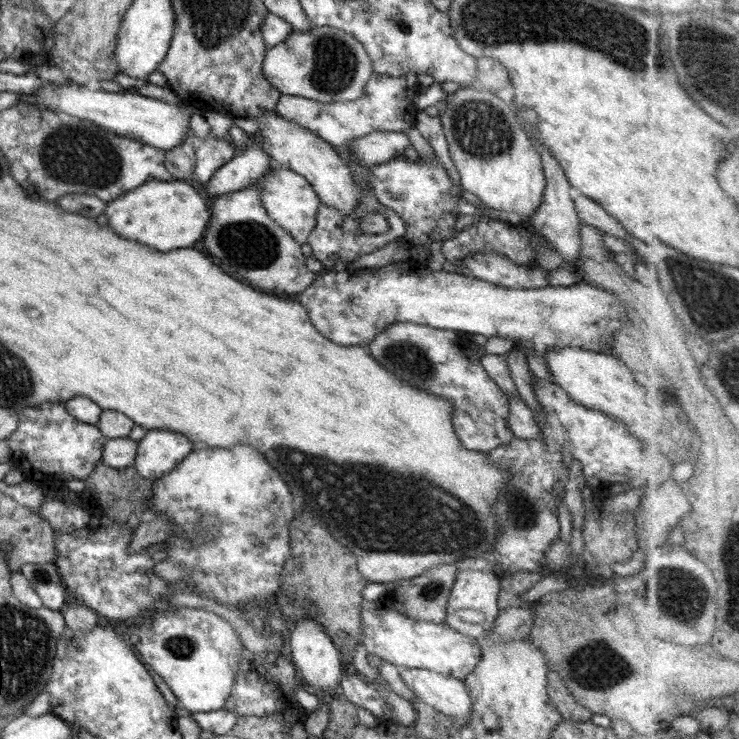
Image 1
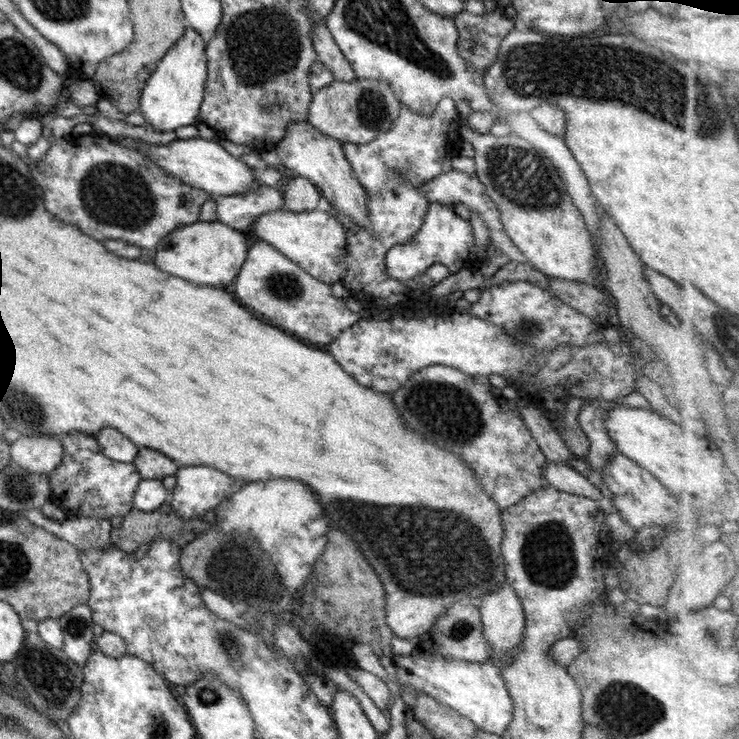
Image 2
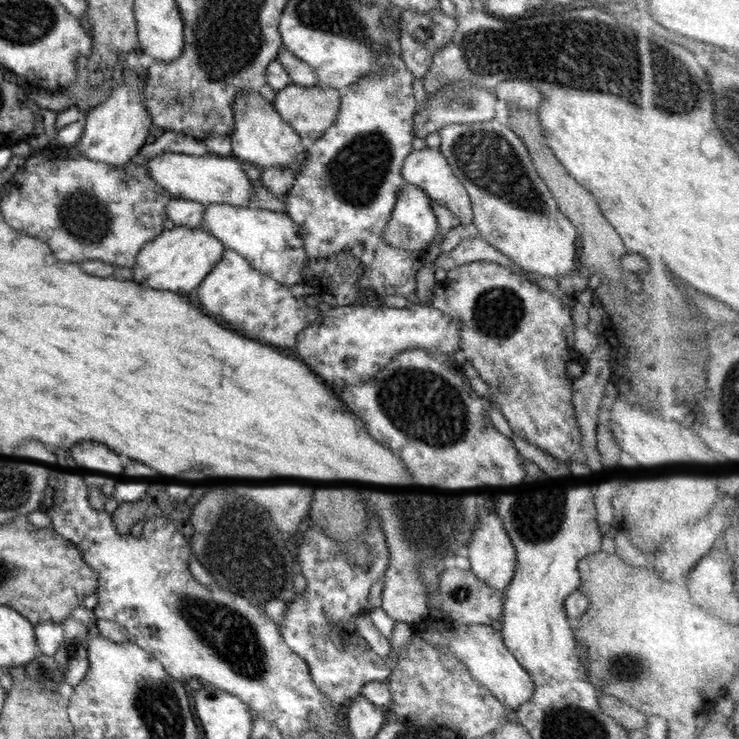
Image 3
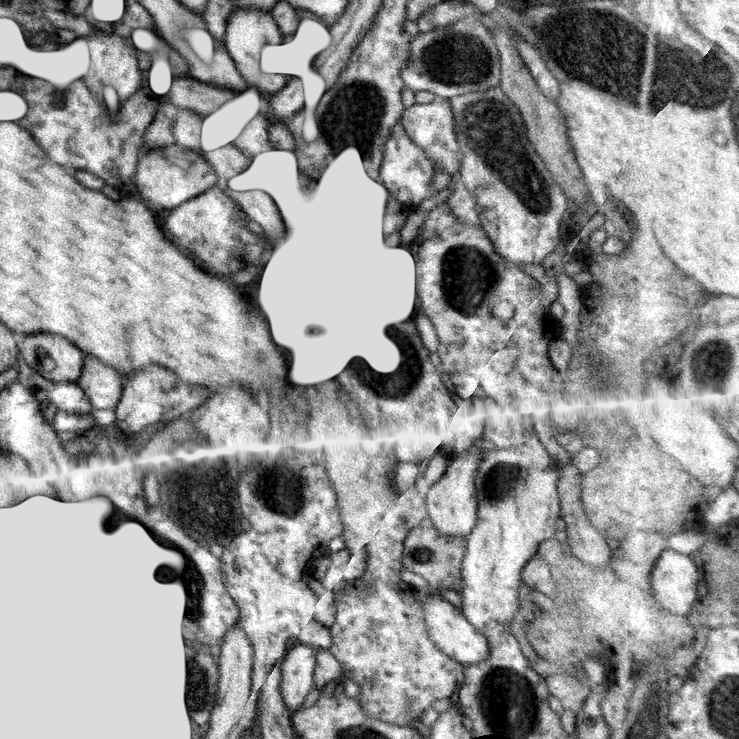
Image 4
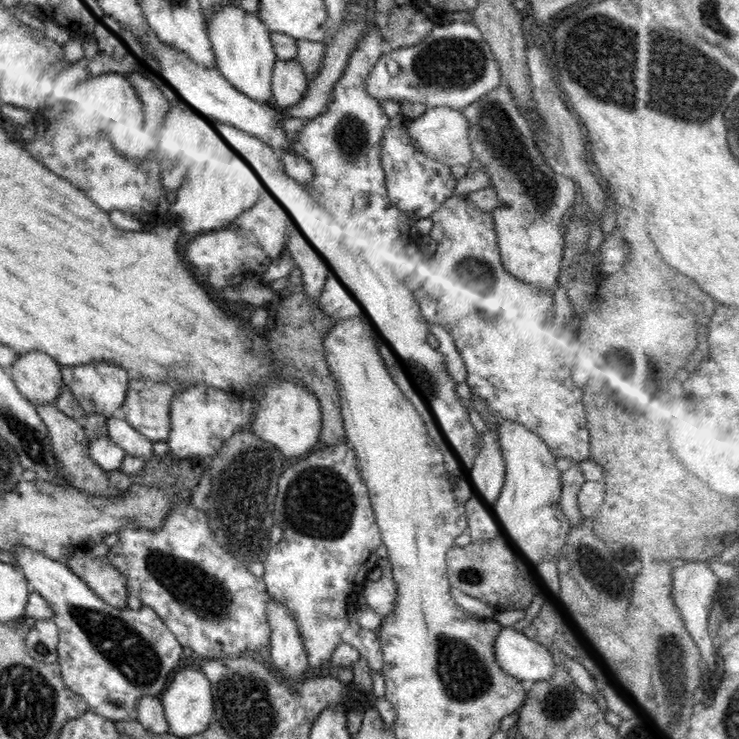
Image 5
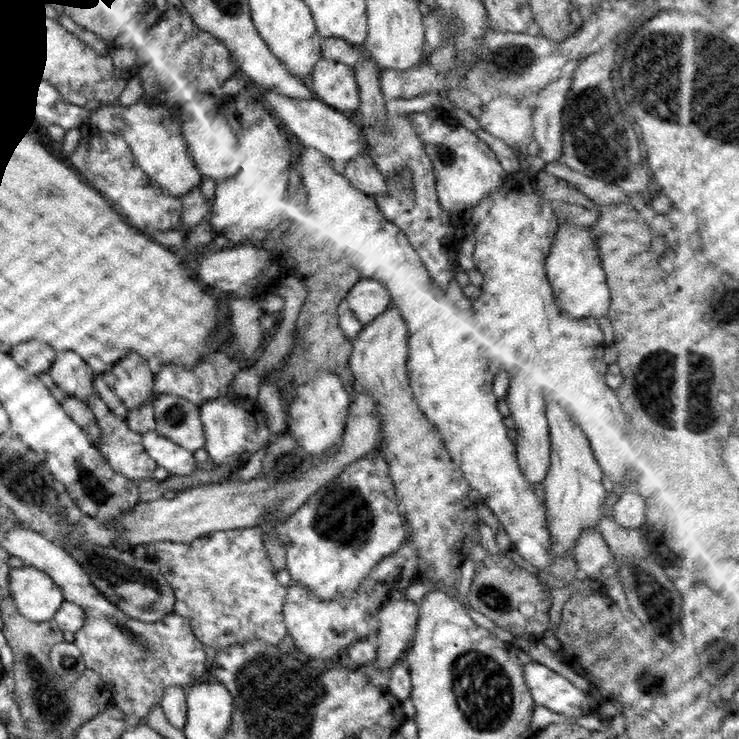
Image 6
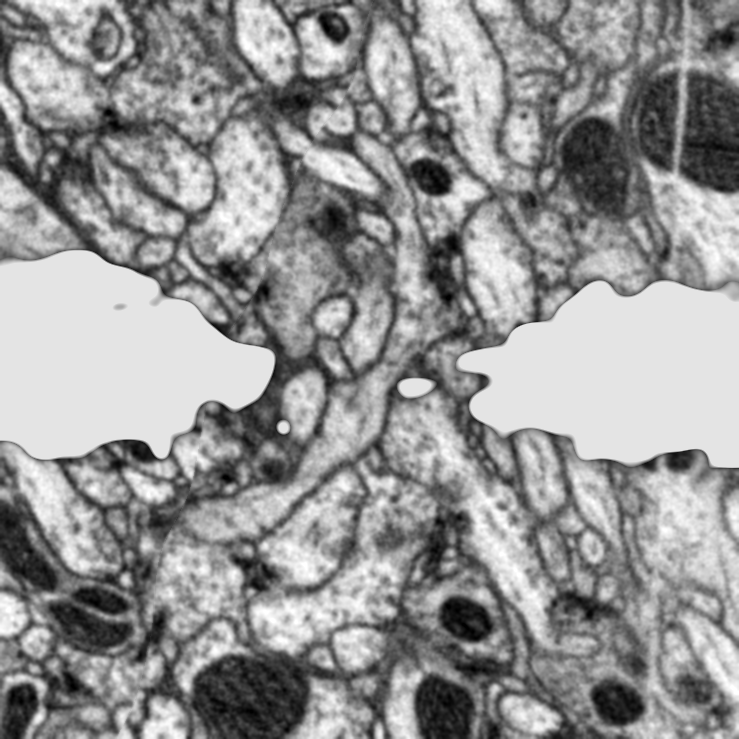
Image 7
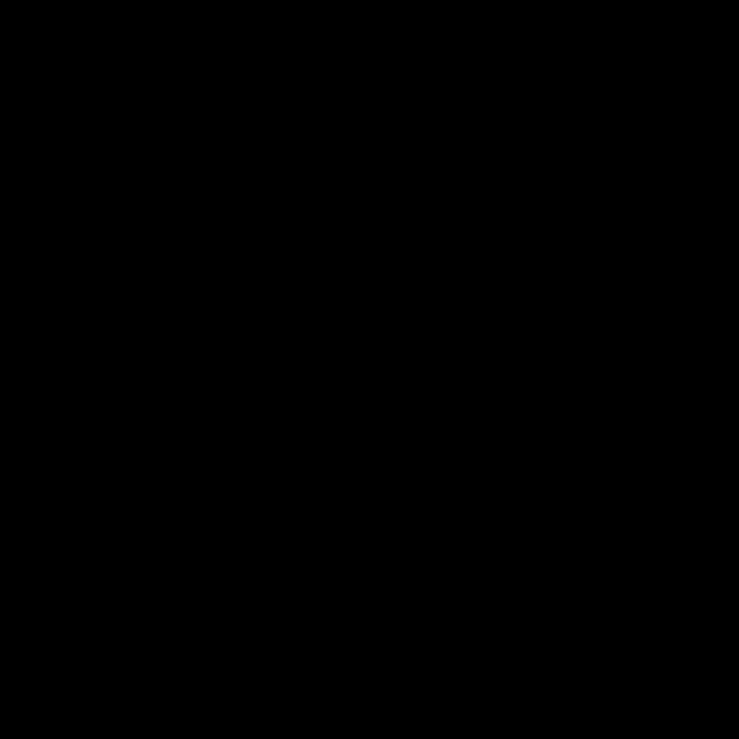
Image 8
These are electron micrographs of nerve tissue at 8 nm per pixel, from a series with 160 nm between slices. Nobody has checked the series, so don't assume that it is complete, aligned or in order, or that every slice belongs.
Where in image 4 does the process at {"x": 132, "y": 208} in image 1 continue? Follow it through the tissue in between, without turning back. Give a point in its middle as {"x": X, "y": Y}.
{"x": 166, "y": 178}

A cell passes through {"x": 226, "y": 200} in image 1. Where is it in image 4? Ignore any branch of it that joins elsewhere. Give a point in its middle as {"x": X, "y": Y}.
{"x": 213, "y": 230}

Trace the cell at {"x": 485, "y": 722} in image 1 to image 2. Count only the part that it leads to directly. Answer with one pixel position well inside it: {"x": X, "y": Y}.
{"x": 556, "y": 544}

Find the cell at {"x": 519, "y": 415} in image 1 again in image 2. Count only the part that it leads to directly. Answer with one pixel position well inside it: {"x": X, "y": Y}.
{"x": 560, "y": 475}

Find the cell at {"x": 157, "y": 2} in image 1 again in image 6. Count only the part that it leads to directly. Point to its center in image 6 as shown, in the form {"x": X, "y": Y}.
{"x": 154, "y": 135}

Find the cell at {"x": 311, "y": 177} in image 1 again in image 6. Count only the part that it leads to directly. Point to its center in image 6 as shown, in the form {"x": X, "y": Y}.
{"x": 286, "y": 24}

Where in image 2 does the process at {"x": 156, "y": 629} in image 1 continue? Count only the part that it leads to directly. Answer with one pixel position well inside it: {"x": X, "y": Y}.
{"x": 222, "y": 721}

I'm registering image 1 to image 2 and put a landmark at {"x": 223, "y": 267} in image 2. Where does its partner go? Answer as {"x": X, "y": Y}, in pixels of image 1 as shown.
{"x": 187, "y": 225}

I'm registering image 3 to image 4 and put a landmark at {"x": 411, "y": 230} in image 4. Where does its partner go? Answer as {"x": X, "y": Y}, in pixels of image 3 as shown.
{"x": 435, "y": 272}

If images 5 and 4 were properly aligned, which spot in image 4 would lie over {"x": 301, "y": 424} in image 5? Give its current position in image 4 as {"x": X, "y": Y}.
{"x": 255, "y": 407}

